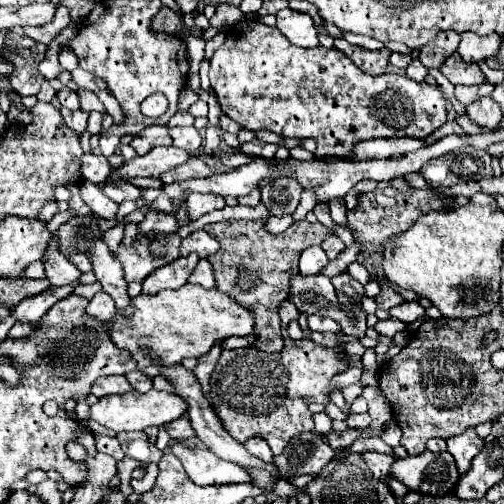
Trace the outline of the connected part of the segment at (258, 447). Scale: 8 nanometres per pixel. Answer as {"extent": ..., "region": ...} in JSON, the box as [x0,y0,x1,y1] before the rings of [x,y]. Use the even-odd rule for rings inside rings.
{"extent":[245,437,273,461],"region":[[[253,437],[253,439],[249,439],[249,441],[245,443],[245,447],[247,447],[255,457],[259,457],[261,461],[271,461],[271,459],[273,459],[273,453],[271,453],[267,441],[263,441],[261,437]]]}

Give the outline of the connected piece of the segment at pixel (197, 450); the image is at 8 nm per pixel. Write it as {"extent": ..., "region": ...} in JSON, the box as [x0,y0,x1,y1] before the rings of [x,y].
{"extent":[173,443,250,485],"region":[[[183,443],[173,445],[173,455],[183,463],[187,475],[197,485],[227,485],[227,483],[250,483],[249,473],[235,465],[219,459],[205,447],[185,447]]]}

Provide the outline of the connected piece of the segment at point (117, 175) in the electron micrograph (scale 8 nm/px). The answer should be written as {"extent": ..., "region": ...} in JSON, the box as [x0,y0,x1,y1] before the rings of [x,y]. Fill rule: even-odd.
{"extent":[107,147,189,183],"region":[[[155,147],[153,151],[149,151],[143,157],[135,157],[127,163],[123,163],[119,169],[115,169],[107,183],[115,183],[115,181],[127,181],[133,177],[153,177],[159,179],[163,173],[167,173],[169,169],[183,165],[189,159],[189,153],[177,147]]]}

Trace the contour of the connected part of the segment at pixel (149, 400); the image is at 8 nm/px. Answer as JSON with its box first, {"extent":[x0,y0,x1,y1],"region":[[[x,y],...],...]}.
{"extent":[91,389,187,433],"region":[[[151,389],[147,393],[129,391],[123,395],[101,397],[95,405],[91,405],[91,419],[115,433],[121,433],[121,431],[143,431],[149,425],[165,425],[169,421],[179,419],[185,411],[187,411],[185,401],[181,401],[175,393]]]}

